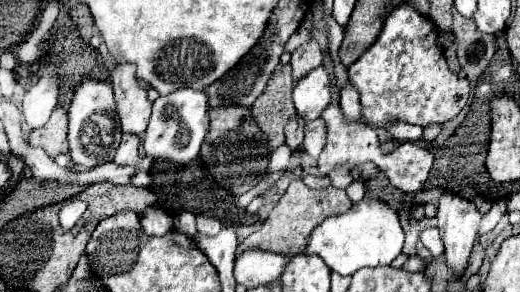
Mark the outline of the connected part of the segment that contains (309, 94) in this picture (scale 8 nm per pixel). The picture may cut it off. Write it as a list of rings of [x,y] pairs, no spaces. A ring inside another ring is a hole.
[[[324,66],[294,84],[294,106],[304,120],[316,120],[330,104],[330,78]]]

